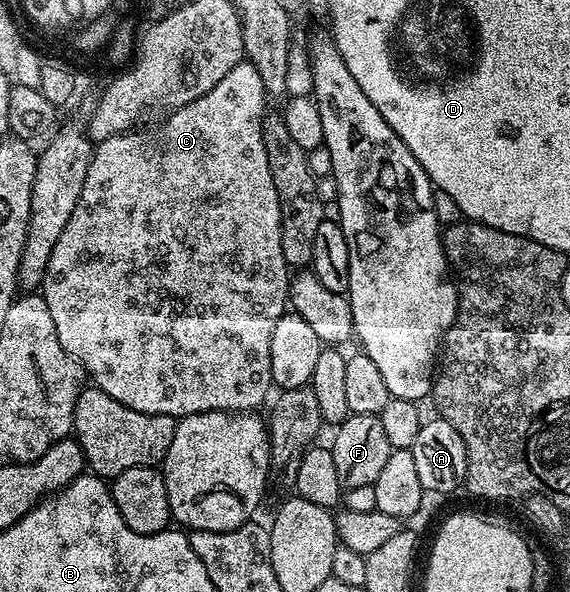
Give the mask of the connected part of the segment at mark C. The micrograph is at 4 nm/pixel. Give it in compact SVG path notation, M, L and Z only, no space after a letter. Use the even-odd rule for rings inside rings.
M240 63L233 67L233 71L229 71L229 75L225 75L225 79L216 83L207 96L198 97L193 103L174 110L166 118L168 121L164 125L159 125L156 129L149 130L148 133L139 133L140 131L114 133L113 136L107 137L94 146L89 171L85 175L85 187L81 187L81 199L77 199L77 207L73 207L73 215L69 215L69 223L65 223L65 231L61 231L61 235L47 260L47 270L43 276L41 295L49 307L49 315L53 315L53 327L57 327L57 339L61 339L63 350L74 361L78 361L82 365L84 374L90 380L91 377L95 380L92 381L94 388L105 391L105 395L113 395L113 399L117 399L117 403L125 403L125 407L133 407L133 411L141 411L149 415L169 415L176 419L205 411L250 413L258 410L258 405L267 396L269 396L268 398L272 396L273 382L271 380L271 364L269 363L269 346L273 343L273 327L277 327L277 319L283 317L289 305L289 267L285 263L285 255L281 255L281 207L279 206L277 187L273 187L273 175L269 171L269 159L265 155L263 122L265 110L268 108L268 106L266 107L267 104L269 104L269 98L267 92L263 90L261 75L257 75L257 67L253 67L250 63Z

